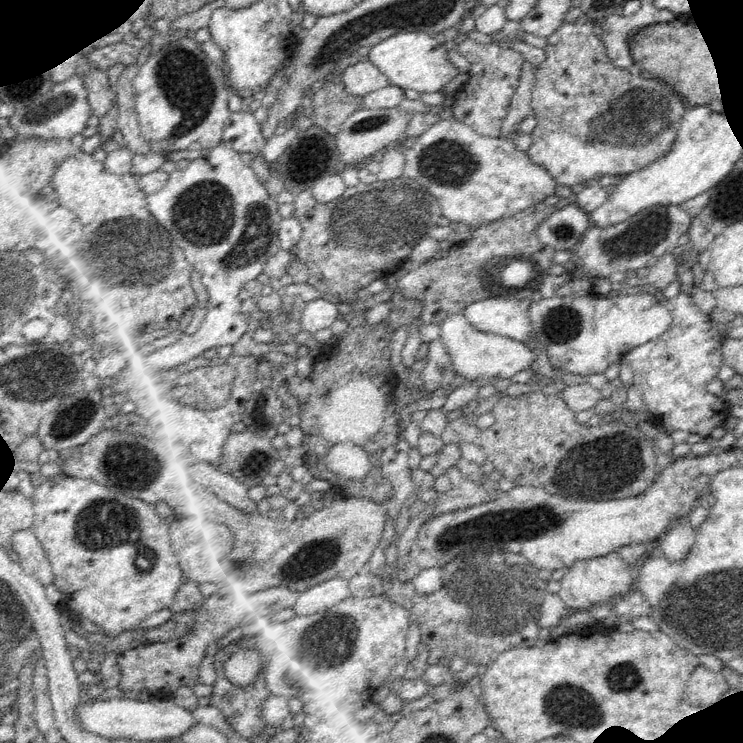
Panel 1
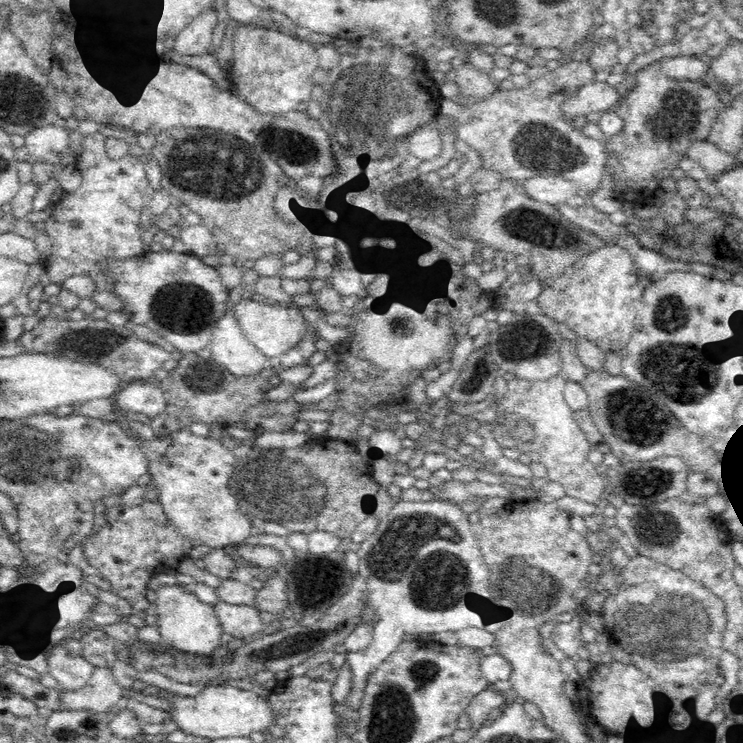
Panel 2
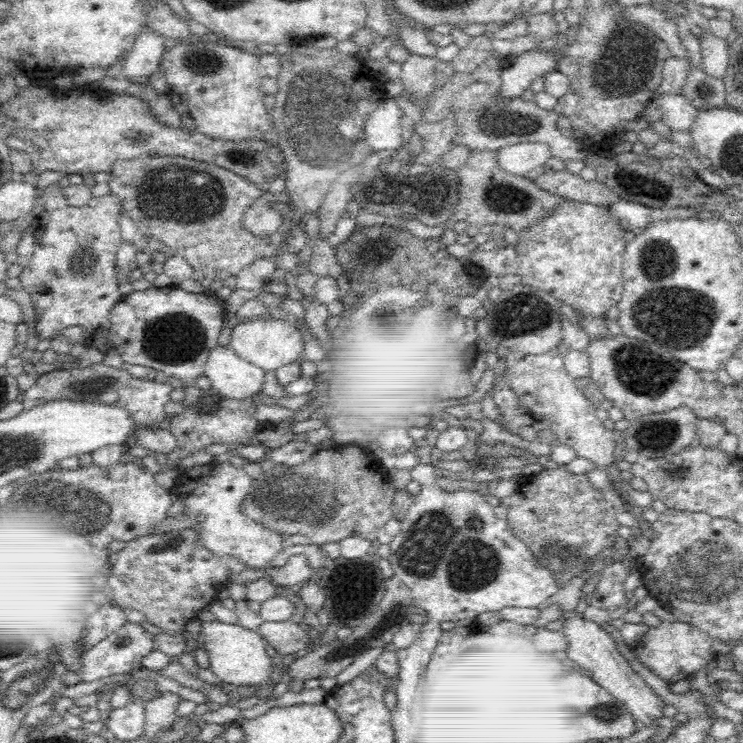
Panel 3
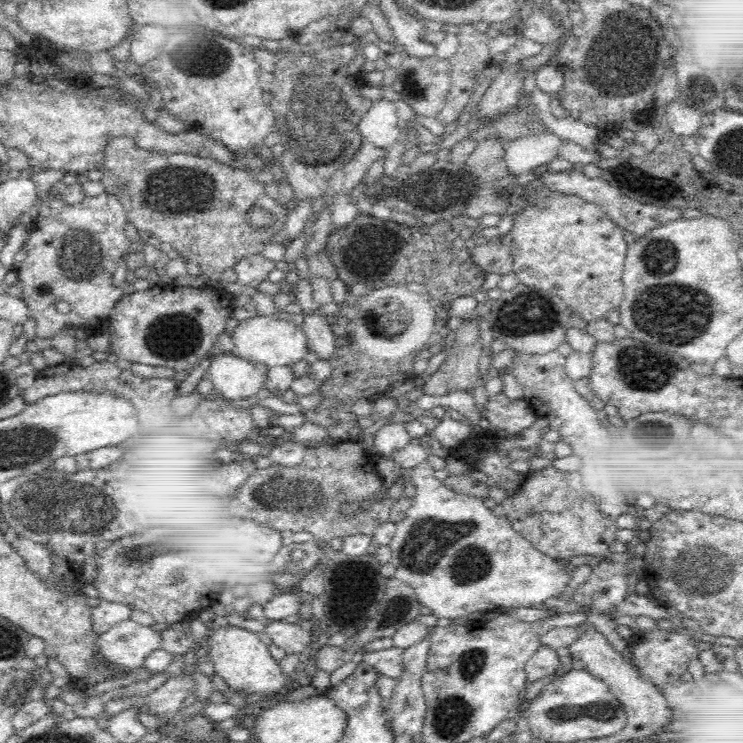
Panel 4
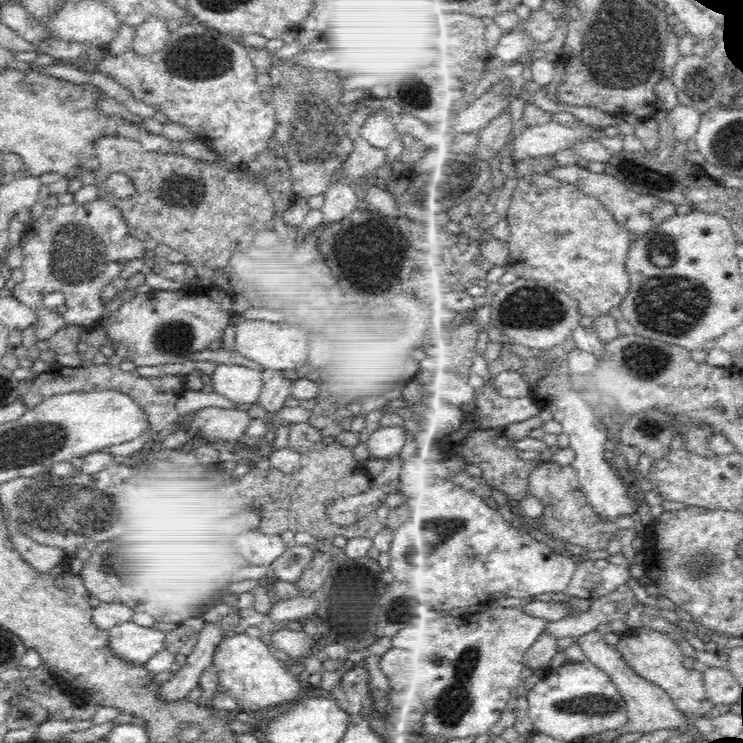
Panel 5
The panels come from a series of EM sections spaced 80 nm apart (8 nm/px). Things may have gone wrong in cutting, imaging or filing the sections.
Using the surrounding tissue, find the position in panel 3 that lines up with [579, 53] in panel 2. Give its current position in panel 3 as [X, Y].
[521, 22]

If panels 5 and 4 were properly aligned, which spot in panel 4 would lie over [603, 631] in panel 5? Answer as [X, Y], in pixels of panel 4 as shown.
[603, 636]

